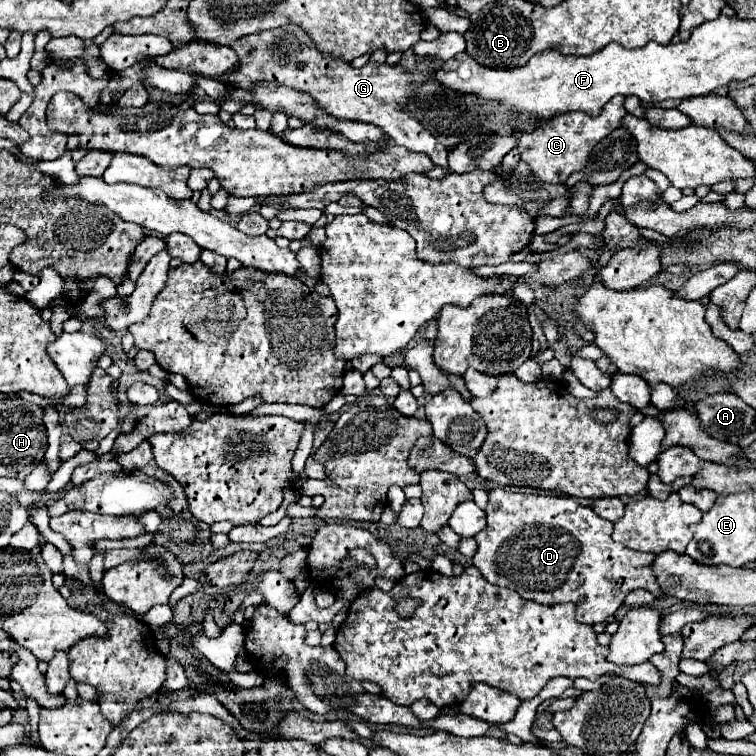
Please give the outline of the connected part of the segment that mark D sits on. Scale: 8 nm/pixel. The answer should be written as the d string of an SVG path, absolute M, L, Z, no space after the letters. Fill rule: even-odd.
M494 488L488 492L486 504L488 526L478 532L476 542L478 550L472 558L472 564L482 572L482 576L496 586L512 588L522 598L538 602L538 604L560 604L560 602L574 602L578 604L578 620L584 624L606 622L612 618L618 608L624 604L628 592L636 588L650 590L652 594L660 596L662 590L650 570L654 554L634 552L622 548L622 544L612 540L612 522L602 520L592 508L582 506L576 498L570 496L540 496L540 494L516 494L504 488Z

